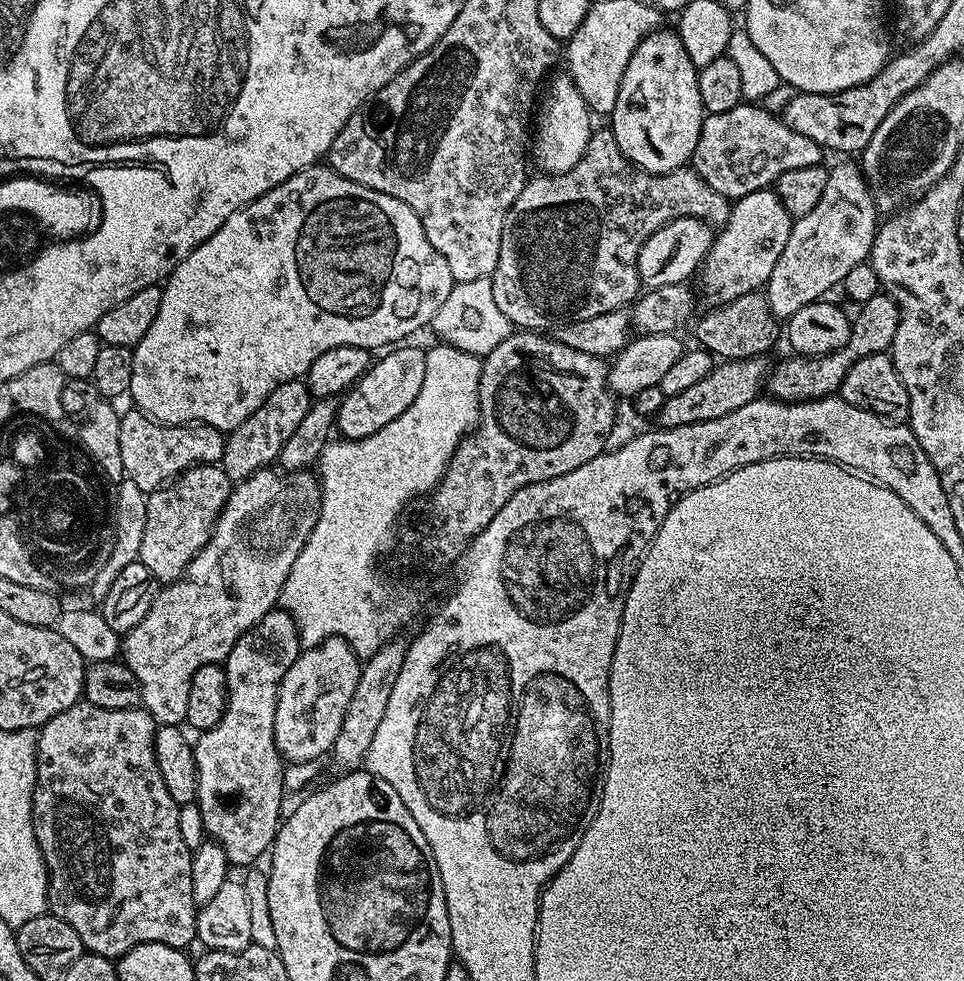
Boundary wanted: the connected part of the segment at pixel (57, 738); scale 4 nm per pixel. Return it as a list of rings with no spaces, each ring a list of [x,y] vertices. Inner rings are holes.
[[[81,702],[75,704],[70,710],[62,710],[62,714],[54,714],[54,718],[47,720],[38,729],[38,735],[36,737],[36,785],[34,786],[34,798],[32,799],[32,825],[34,826],[34,834],[38,838],[38,846],[42,850],[42,858],[48,867],[48,875],[50,877],[48,903],[50,905],[50,912],[51,915],[62,918],[70,926],[74,926],[74,931],[78,933],[78,938],[82,938],[85,949],[93,956],[119,958],[125,956],[131,948],[139,944],[165,944],[171,948],[184,950],[187,949],[186,946],[188,943],[193,943],[196,940],[196,914],[198,905],[192,893],[192,879],[190,878],[193,849],[188,848],[186,842],[182,842],[182,830],[178,826],[178,814],[180,813],[181,805],[176,804],[174,798],[170,798],[170,790],[166,786],[166,782],[162,780],[162,774],[158,770],[158,762],[154,754],[154,738],[156,737],[157,727],[158,725],[152,719],[152,715],[143,707],[131,708],[130,710],[106,710],[102,706],[94,706],[87,702]]]

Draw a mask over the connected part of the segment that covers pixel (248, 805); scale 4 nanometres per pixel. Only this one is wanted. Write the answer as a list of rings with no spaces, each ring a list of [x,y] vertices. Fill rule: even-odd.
[[[273,610],[258,621],[252,631],[242,634],[230,650],[222,667],[228,683],[228,708],[213,728],[205,728],[195,737],[196,769],[198,770],[198,790],[196,803],[202,814],[204,831],[220,845],[229,865],[252,866],[260,855],[271,849],[276,838],[276,830],[282,823],[282,811],[286,789],[284,786],[285,761],[280,755],[274,738],[274,714],[280,697],[280,683],[300,657],[302,645],[296,619],[291,612]]]

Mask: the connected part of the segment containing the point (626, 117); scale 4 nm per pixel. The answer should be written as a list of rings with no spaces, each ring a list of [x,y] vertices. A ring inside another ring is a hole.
[[[657,30],[641,40],[630,62],[626,62],[622,86],[618,90],[618,102],[610,113],[610,127],[618,142],[618,150],[622,150],[633,166],[641,172],[647,172],[649,176],[673,172],[675,168],[683,168],[691,161],[706,115],[702,94],[698,90],[697,68],[694,62],[690,62],[690,54],[686,54],[686,46],[682,46],[680,35],[674,30],[664,31]]]

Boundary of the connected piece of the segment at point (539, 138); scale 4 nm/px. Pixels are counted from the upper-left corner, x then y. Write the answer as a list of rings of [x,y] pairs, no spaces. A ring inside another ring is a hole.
[[[555,76],[547,81],[546,91],[538,104],[538,115],[534,120],[536,164],[540,167],[537,169],[544,174],[559,174],[578,166],[582,154],[588,149],[594,131],[593,113],[586,106],[582,94],[578,94],[578,86],[574,84],[571,76]]]

